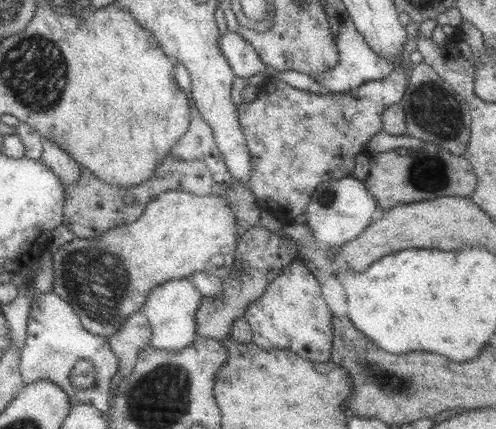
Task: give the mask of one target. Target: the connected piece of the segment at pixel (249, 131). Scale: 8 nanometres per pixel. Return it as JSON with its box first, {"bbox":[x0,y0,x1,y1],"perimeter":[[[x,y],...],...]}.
{"bbox":[238,65,408,218],"perimeter":[[[397,65],[381,80],[366,82],[349,92],[324,95],[293,88],[280,80],[266,80],[255,100],[241,102],[238,107],[238,121],[251,159],[251,175],[246,186],[257,203],[271,214],[279,212],[281,216],[293,218],[302,214],[319,184],[352,177],[355,157],[367,152],[367,142],[382,130],[382,112],[400,101],[408,78],[407,70]]]}

